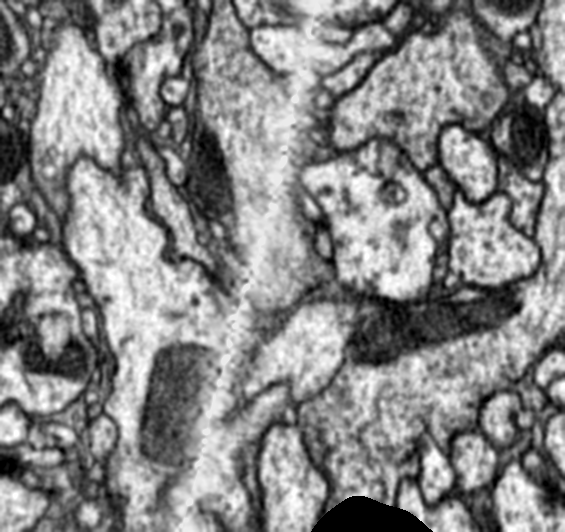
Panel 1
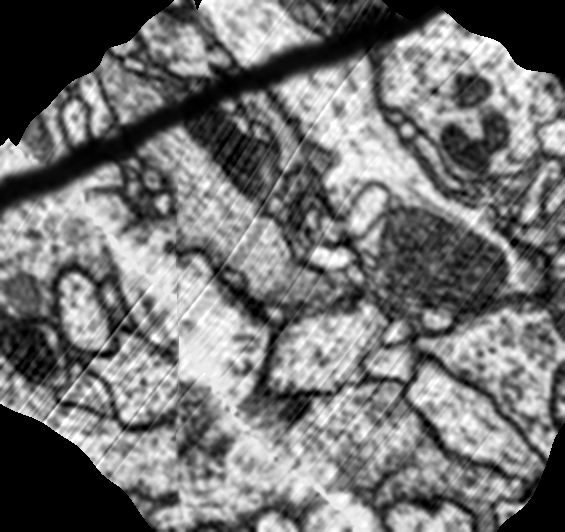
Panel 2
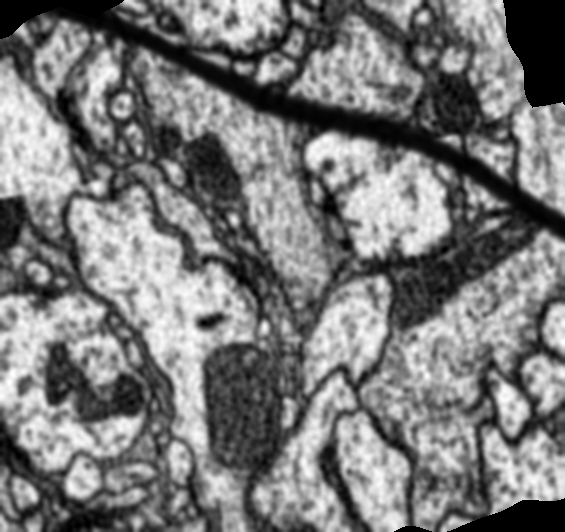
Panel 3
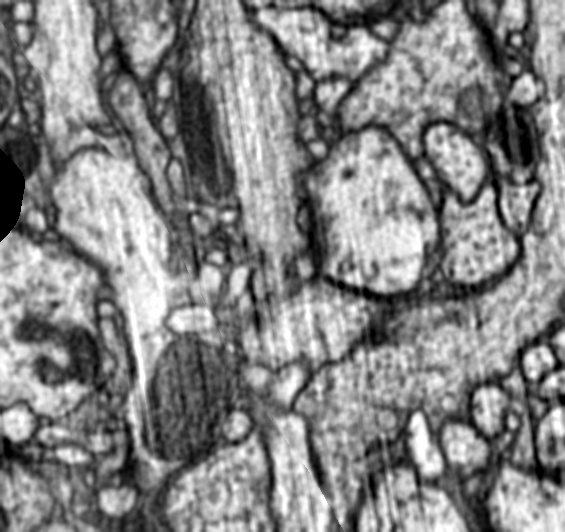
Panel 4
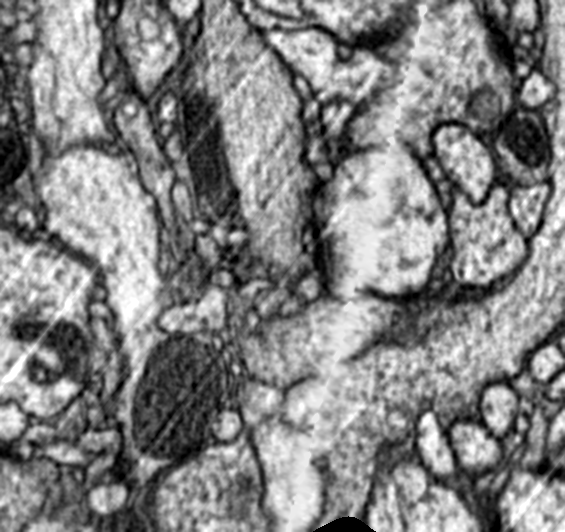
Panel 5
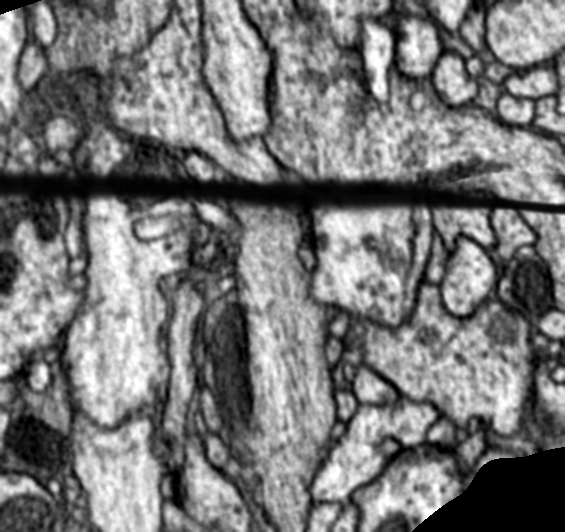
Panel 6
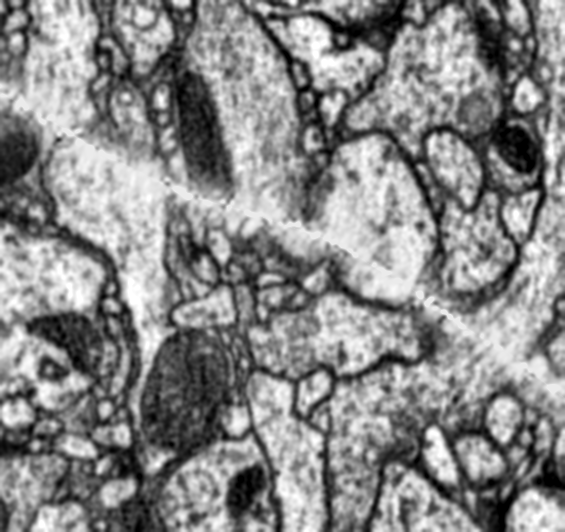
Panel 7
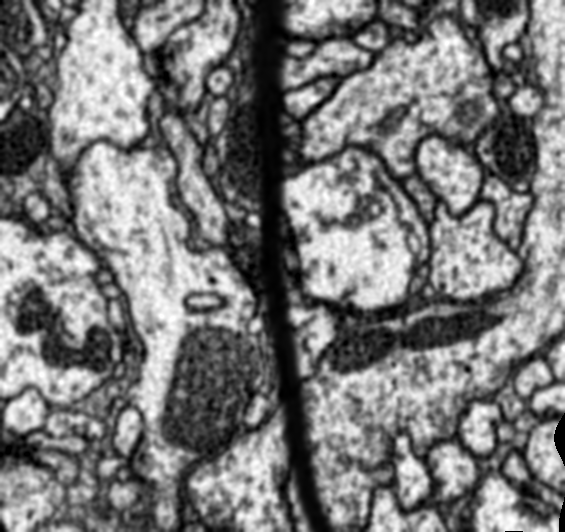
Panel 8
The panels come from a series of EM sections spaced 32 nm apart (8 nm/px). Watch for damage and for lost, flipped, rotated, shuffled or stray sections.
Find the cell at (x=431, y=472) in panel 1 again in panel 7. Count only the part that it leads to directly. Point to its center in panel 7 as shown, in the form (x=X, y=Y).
(x=437, y=457)

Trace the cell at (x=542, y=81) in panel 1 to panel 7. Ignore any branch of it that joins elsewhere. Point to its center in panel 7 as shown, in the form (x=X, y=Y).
(x=527, y=97)

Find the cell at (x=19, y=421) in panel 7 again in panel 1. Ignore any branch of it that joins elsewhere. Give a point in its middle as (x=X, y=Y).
(x=10, y=428)

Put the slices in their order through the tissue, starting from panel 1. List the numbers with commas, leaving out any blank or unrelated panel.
1, 3, 8, 6, 2, 4, 5, 7

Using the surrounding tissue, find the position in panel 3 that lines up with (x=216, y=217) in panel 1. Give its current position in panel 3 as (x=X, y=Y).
(x=227, y=204)

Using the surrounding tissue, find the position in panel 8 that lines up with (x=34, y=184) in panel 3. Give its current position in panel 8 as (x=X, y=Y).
(x=97, y=120)

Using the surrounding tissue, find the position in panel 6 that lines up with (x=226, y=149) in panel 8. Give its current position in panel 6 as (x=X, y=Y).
(x=214, y=372)

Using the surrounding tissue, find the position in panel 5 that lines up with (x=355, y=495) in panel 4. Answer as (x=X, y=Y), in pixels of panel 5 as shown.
(x=365, y=496)

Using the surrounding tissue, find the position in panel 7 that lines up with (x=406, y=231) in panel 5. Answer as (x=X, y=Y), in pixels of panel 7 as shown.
(x=396, y=238)

